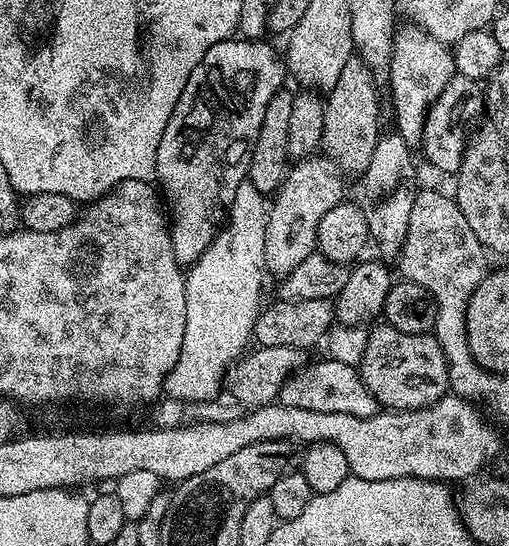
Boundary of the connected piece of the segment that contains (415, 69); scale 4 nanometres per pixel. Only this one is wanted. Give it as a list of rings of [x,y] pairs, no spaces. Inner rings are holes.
[[[417,25],[399,26],[394,37],[390,76],[390,103],[394,106],[396,133],[404,137],[411,149],[417,148],[422,141],[424,121],[428,109],[444,93],[448,81],[454,76],[454,52],[447,44],[436,41],[427,31]]]

